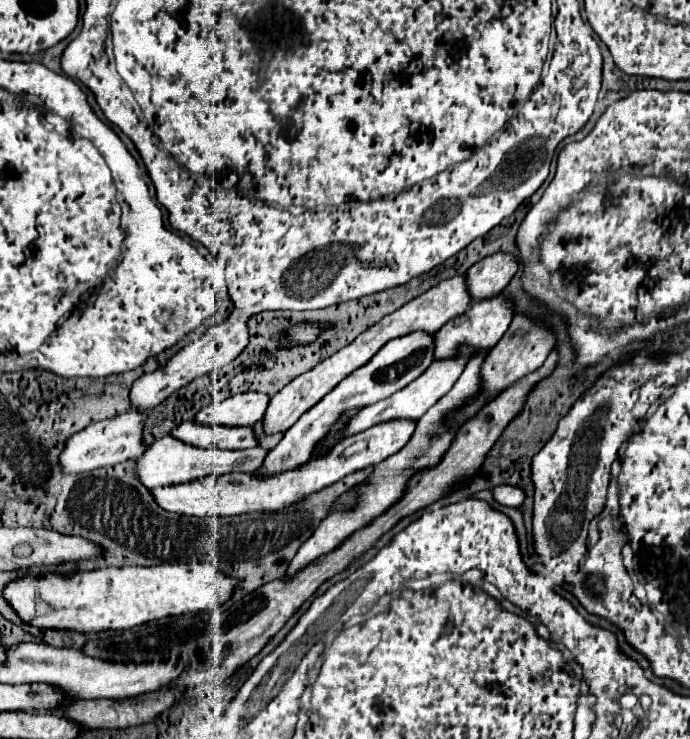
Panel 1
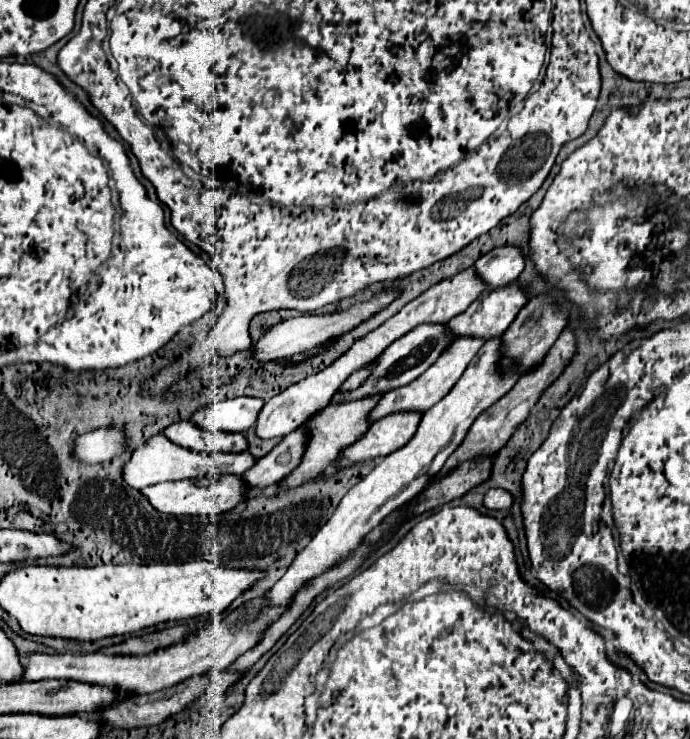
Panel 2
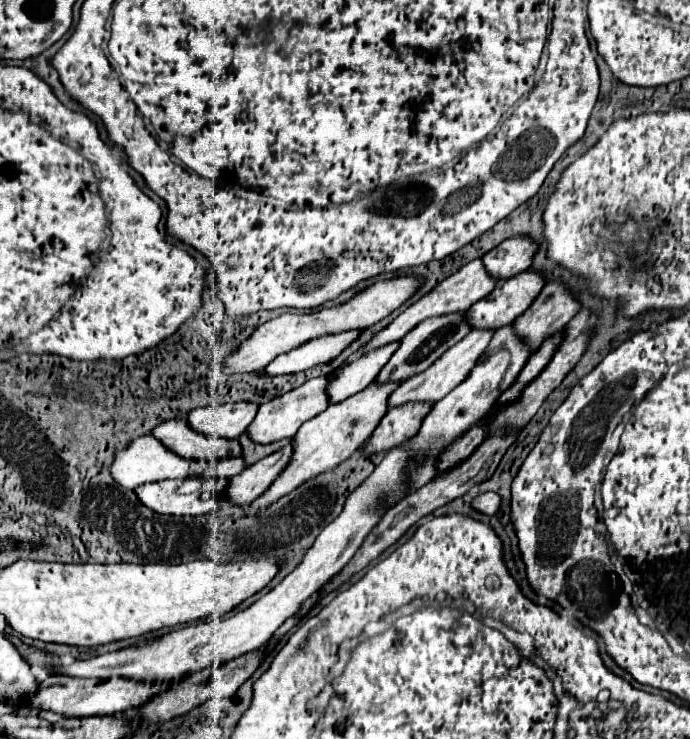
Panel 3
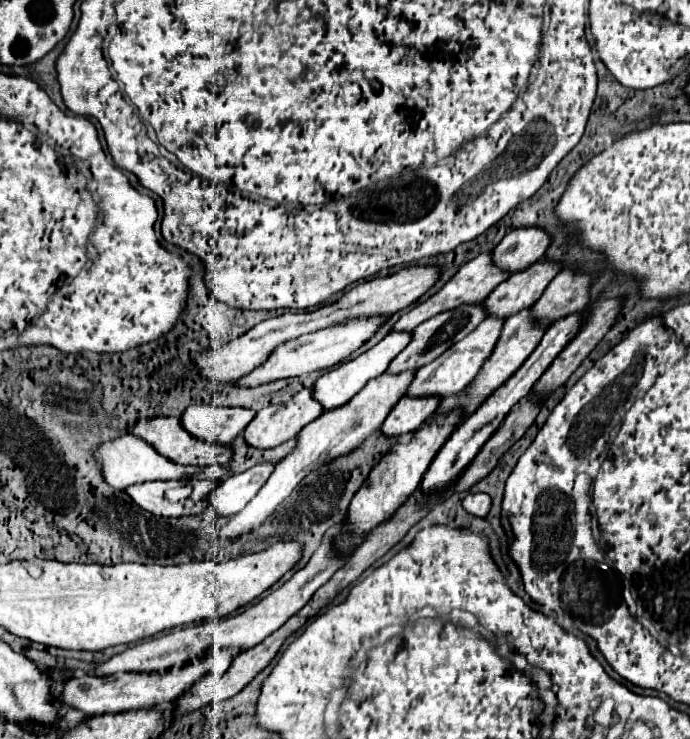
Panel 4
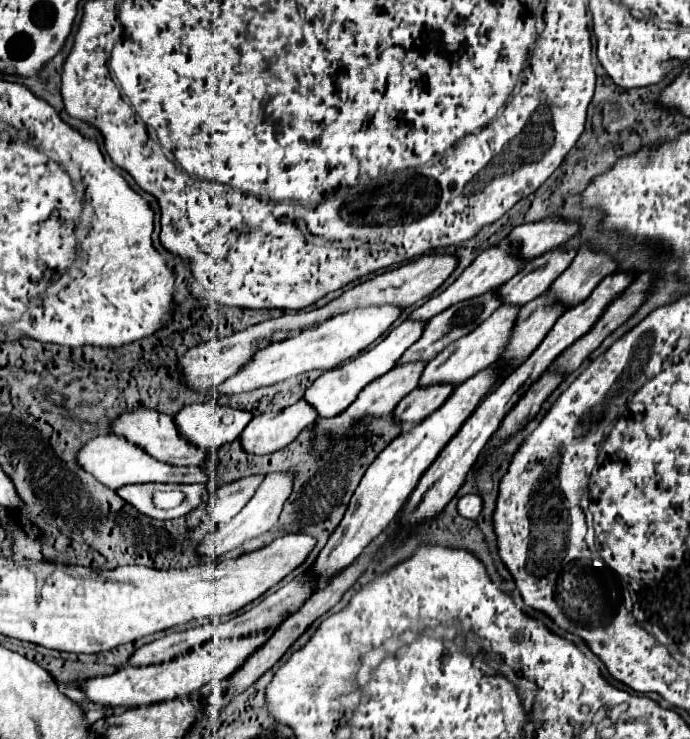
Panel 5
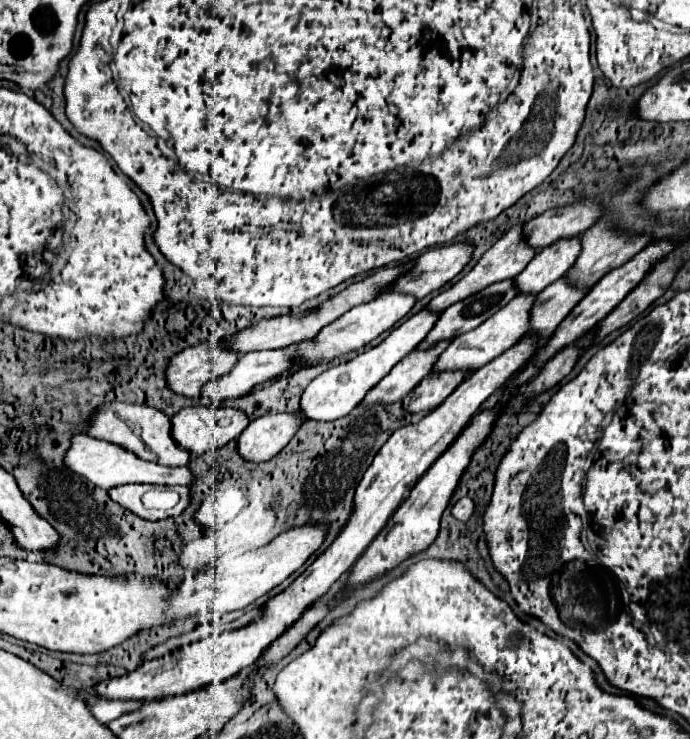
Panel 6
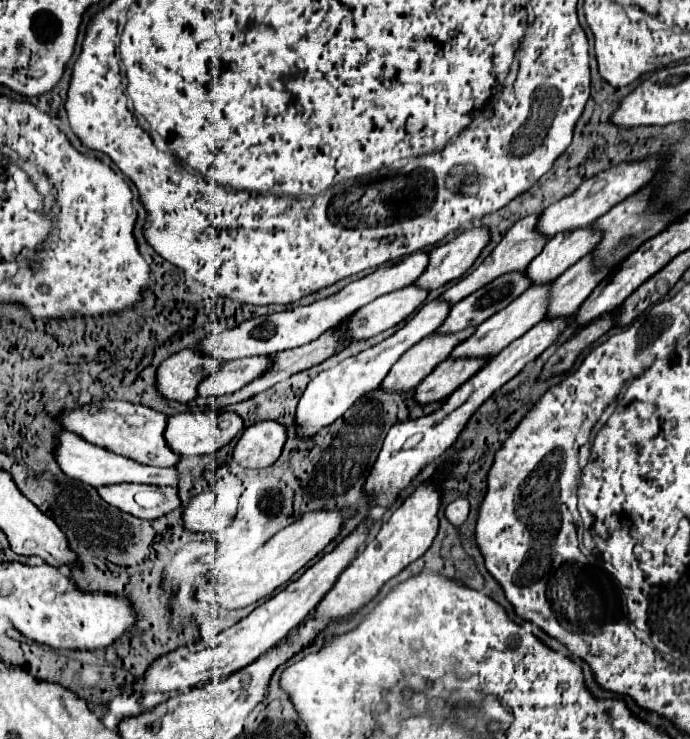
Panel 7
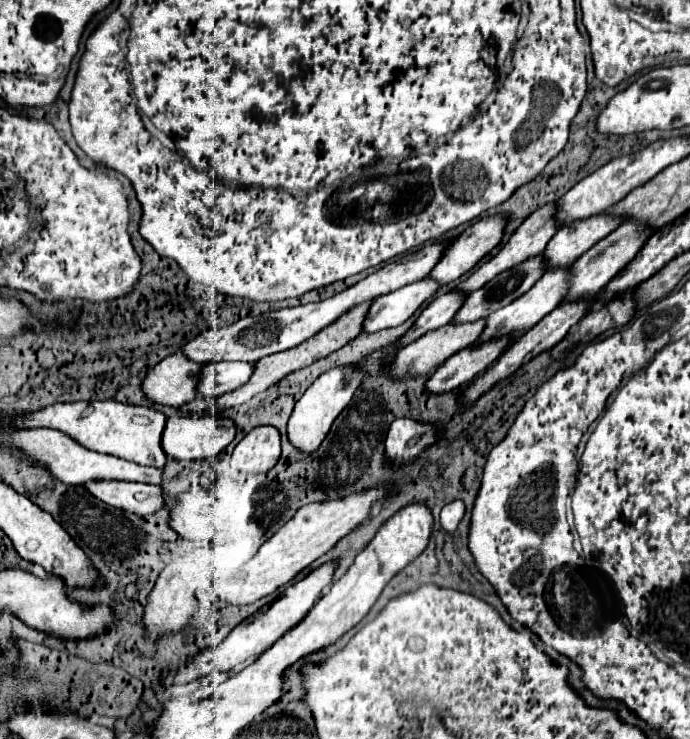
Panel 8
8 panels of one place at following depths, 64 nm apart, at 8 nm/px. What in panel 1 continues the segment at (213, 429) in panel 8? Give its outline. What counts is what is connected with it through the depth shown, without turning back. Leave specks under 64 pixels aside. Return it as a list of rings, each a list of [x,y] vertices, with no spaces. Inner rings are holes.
[[[244,392],[226,398],[210,414],[196,414],[196,420],[202,424],[218,426],[254,426],[264,418],[270,396],[264,392]]]

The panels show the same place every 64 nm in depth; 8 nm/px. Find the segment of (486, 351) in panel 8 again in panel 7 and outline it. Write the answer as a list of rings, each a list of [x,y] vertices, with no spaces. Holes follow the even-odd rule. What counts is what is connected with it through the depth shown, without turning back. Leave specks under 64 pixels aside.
[[[444,360],[442,364],[438,364],[436,370],[432,370],[430,376],[426,376],[420,386],[416,386],[416,404],[428,406],[442,402],[450,396],[450,392],[454,392],[468,378],[472,378],[480,366],[484,366],[484,360]]]

